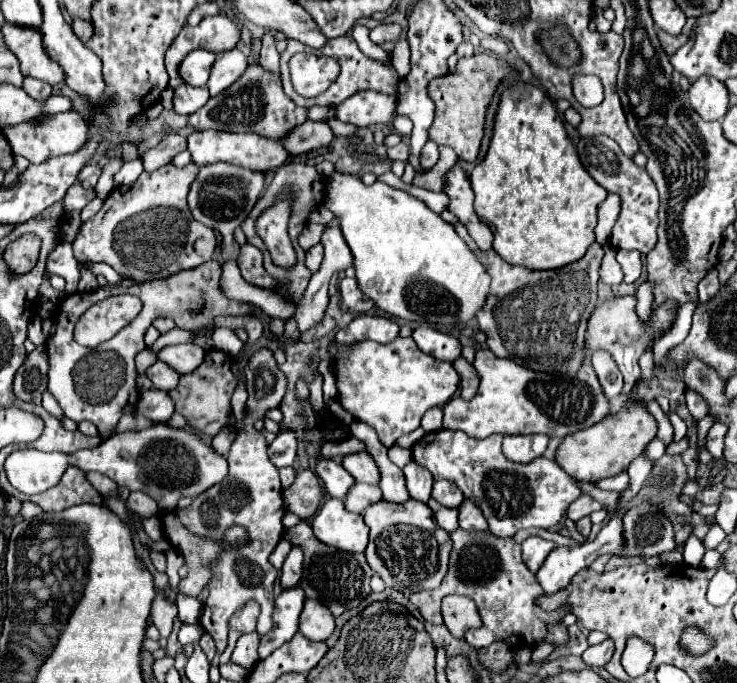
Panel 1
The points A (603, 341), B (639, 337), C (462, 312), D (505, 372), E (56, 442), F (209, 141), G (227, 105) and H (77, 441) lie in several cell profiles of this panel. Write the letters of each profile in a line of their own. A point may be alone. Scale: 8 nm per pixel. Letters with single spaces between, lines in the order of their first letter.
A B
C
D
E H
F
G

